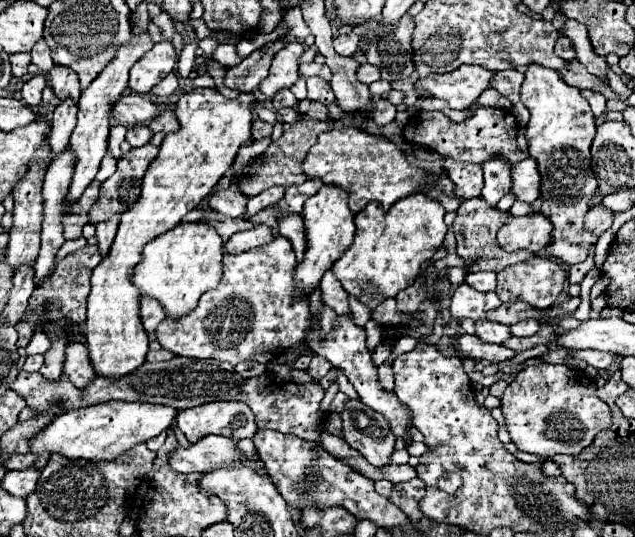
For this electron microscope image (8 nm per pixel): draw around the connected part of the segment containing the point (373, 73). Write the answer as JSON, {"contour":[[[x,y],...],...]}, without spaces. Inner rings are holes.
{"contour":[[[363,63],[359,69],[357,69],[357,79],[365,85],[373,83],[379,79],[379,69],[375,65],[369,65],[369,63]]]}

